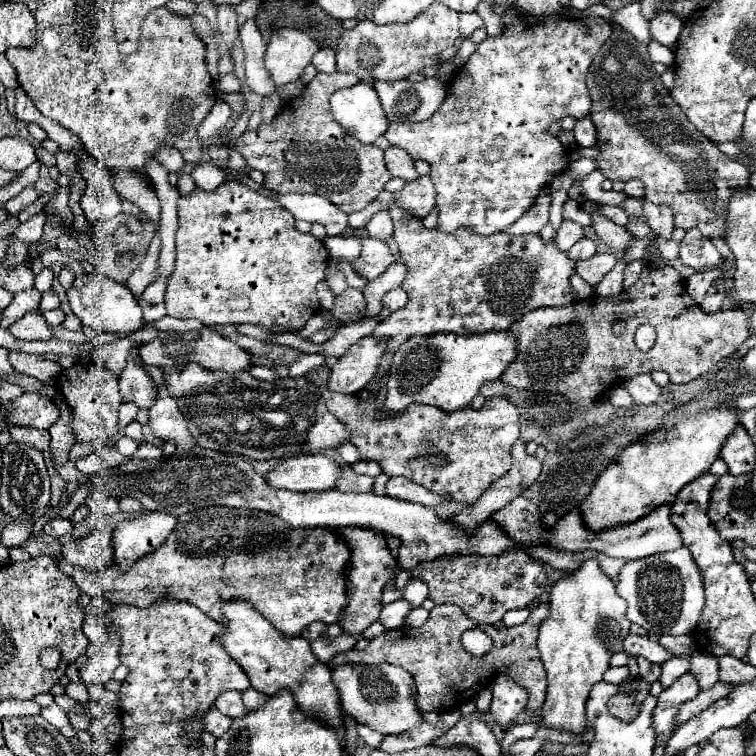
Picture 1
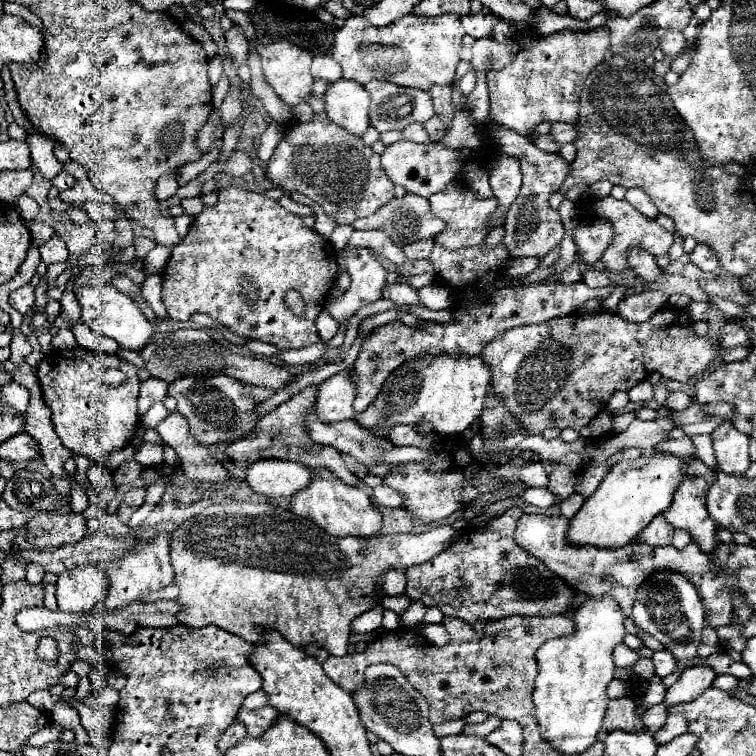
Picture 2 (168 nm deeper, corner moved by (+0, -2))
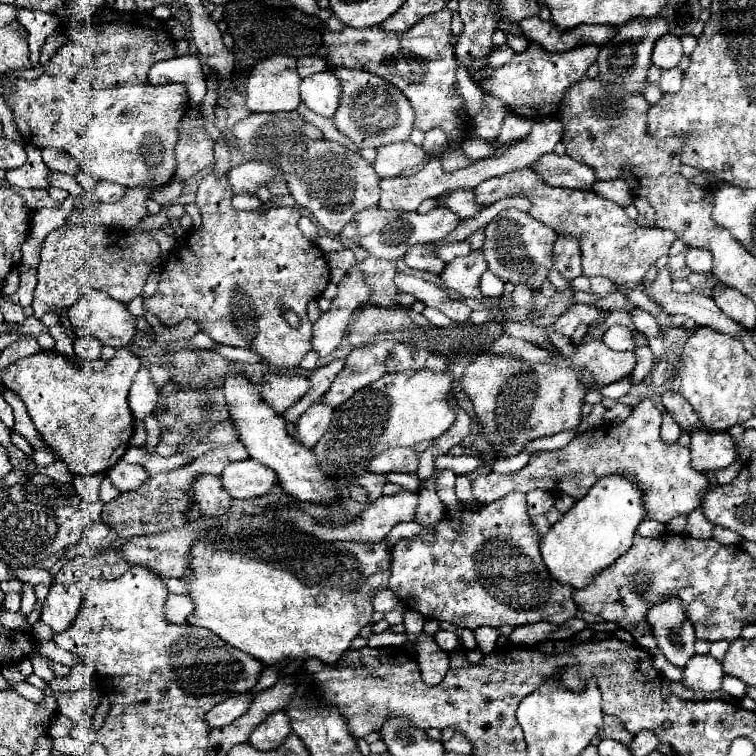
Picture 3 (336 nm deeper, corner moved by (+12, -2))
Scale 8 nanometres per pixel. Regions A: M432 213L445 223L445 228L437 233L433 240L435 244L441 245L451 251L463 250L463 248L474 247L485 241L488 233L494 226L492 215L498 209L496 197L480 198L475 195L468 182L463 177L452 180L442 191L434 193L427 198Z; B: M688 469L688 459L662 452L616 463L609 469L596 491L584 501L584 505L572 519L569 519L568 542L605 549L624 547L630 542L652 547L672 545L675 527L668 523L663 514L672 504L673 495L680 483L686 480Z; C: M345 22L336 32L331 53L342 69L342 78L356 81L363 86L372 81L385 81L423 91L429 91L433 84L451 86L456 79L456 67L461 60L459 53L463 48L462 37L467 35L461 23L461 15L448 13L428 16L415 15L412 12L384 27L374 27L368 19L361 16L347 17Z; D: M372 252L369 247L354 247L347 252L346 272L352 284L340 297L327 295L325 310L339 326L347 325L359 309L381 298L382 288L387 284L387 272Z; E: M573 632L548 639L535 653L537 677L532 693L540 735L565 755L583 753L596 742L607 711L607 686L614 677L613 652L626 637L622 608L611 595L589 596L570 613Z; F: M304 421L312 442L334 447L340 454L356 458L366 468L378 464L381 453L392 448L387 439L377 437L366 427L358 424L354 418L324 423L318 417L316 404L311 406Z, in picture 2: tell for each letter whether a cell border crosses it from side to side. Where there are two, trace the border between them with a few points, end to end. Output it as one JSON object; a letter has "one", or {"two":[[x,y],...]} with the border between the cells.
{"A":"one","B":{"two":[[662,514],[658,514],[635,537],[635,541]]},"C":"one","D":"one","E":"one","F":"one"}

